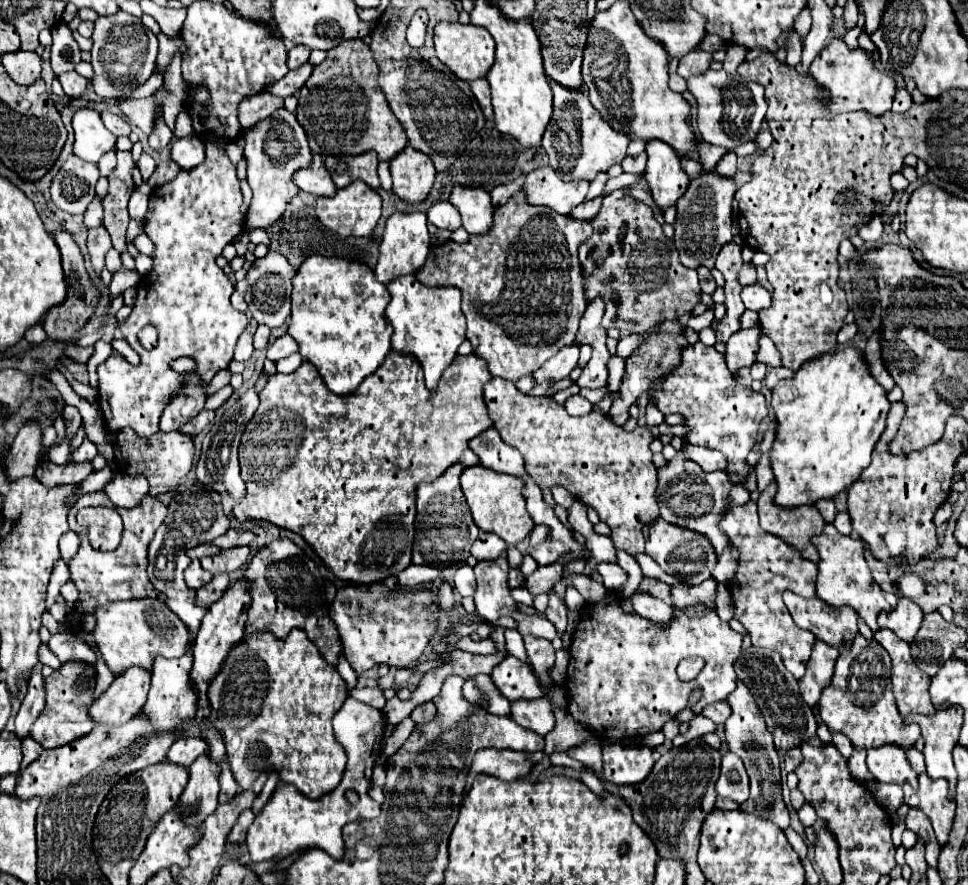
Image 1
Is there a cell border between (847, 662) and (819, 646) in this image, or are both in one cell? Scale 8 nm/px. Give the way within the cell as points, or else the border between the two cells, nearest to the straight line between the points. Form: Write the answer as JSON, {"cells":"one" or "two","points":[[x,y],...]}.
{"cells":"two","points":[[817,706],[822,691],[828,685],[830,685],[830,681],[832,680],[836,661],[840,656],[839,648]]}

